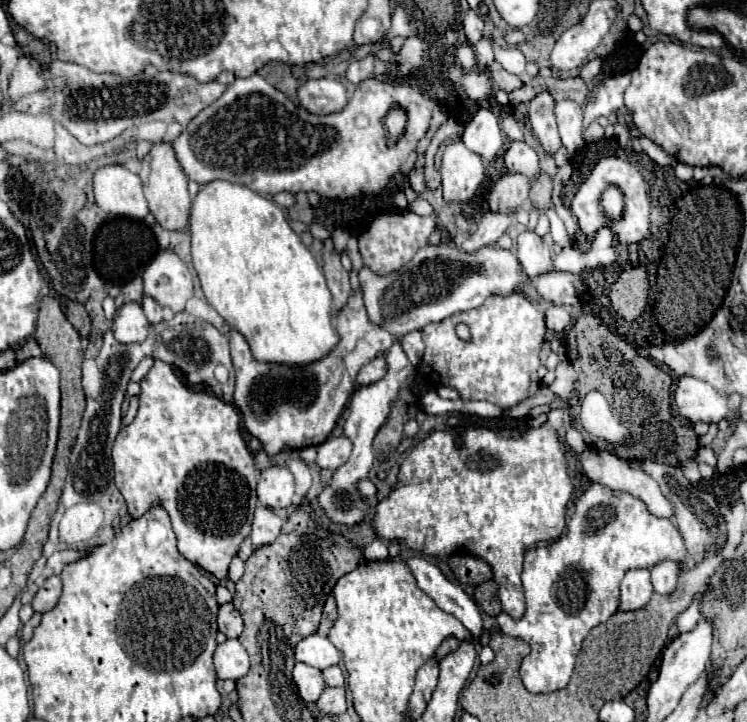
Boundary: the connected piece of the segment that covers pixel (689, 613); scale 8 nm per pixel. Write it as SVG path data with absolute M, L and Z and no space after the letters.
M697 594L695 600L693 600L693 604L677 618L677 628L679 628L679 632L691 632L691 630L695 628L695 624L699 622L699 618L701 618L699 598L701 598L701 594Z

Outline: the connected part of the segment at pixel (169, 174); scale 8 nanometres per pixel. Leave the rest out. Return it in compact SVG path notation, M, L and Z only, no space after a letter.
M155 144L153 150L143 158L143 168L139 172L139 178L143 182L143 192L149 202L149 210L155 216L155 220L165 230L187 230L189 224L189 208L191 208L191 196L187 192L187 176L183 174L183 168L179 166L173 146L171 144Z

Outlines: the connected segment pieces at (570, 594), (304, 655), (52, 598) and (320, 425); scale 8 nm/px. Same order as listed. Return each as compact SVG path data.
M591 484L591 486L581 494L581 498L575 502L575 512L571 514L567 526L569 526L569 528L567 528L567 534L565 534L565 536L561 536L561 538L557 538L557 540L553 540L553 542L549 542L549 544L533 546L533 548L529 548L529 550L525 552L523 574L521 574L521 578L523 578L523 590L525 590L525 600L527 600L527 612L525 612L525 616L523 616L521 620L513 620L513 618L507 616L507 614L499 614L499 616L497 616L497 626L499 626L499 630L501 630L503 634L521 638L523 642L527 642L527 644L531 646L531 654L523 660L523 668L525 668L525 664L527 664L527 670L521 672L521 680L523 680L525 688L527 688L529 692L533 692L533 694L561 690L563 682L567 682L567 680L571 678L571 674L573 674L573 666L575 666L577 654L579 654L579 650L581 650L581 642L583 642L583 638L589 634L591 628L595 628L595 626L601 624L601 622L607 622L607 620L617 612L619 582L623 580L623 574L625 574L629 568L651 569L655 564L659 564L659 562L663 562L663 560L673 560L673 562L677 562L677 564L681 564L681 562L687 560L687 550L685 550L685 544L683 544L683 538L681 538L677 526L675 526L669 518L655 518L655 516L647 510L647 506L645 506L643 500L639 500L639 498L627 494L627 492L607 490L607 486Z
M311 634L295 646L295 660L309 664L317 670L325 670L327 666L339 664L341 654L325 636Z
M51 576L45 580L45 584L41 586L41 590L37 592L37 596L33 598L31 604L33 604L35 612L43 614L57 606L59 596L61 596L61 580L59 580L59 576Z
M361 290L353 292L347 306L337 314L335 330L341 338L339 344L321 360L303 366L257 362L247 340L239 332L231 334L231 358L237 372L233 404L243 416L245 430L261 442L269 458L285 448L305 448L325 442L335 428L337 418L343 414L349 396L355 392L355 376L359 368L371 358L387 352L397 340L367 318Z

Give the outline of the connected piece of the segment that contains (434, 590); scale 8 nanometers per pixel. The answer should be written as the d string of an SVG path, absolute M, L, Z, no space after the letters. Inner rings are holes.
M411 556L411 558L405 560L405 564L411 568L417 586L429 598L433 598L433 602L441 610L459 618L465 624L465 628L473 634L473 638L479 638L479 634L481 634L481 614L479 614L479 608L473 602L473 598L467 596L467 592L459 584L449 582L443 576L443 572L435 564L427 562L425 558Z

